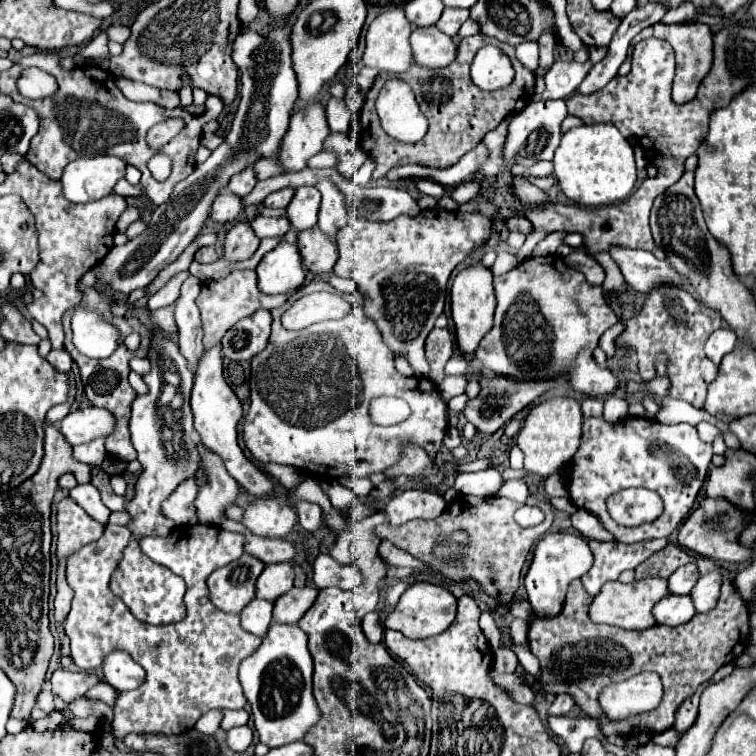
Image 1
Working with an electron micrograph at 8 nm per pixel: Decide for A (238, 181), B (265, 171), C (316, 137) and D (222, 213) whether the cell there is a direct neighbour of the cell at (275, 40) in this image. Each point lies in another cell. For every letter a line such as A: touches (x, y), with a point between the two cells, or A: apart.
A: touches (236, 174)
B: touches (264, 158)
C: touches (285, 133)
D: touches (213, 203)

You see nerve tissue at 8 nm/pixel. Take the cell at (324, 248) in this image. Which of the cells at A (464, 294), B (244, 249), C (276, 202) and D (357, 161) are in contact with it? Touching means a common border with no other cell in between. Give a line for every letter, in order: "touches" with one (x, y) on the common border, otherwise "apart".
A: apart
B: apart
C: apart
D: apart

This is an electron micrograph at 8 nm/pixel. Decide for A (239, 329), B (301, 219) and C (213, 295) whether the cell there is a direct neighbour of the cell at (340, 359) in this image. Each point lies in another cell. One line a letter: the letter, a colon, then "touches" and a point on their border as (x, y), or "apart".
A: touches (269, 335)
B: apart
C: touches (279, 306)

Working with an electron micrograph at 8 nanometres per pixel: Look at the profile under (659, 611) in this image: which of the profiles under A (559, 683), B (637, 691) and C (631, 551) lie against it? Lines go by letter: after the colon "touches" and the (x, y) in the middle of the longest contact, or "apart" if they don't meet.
A: touches (677, 625)
B: apart
C: apart

